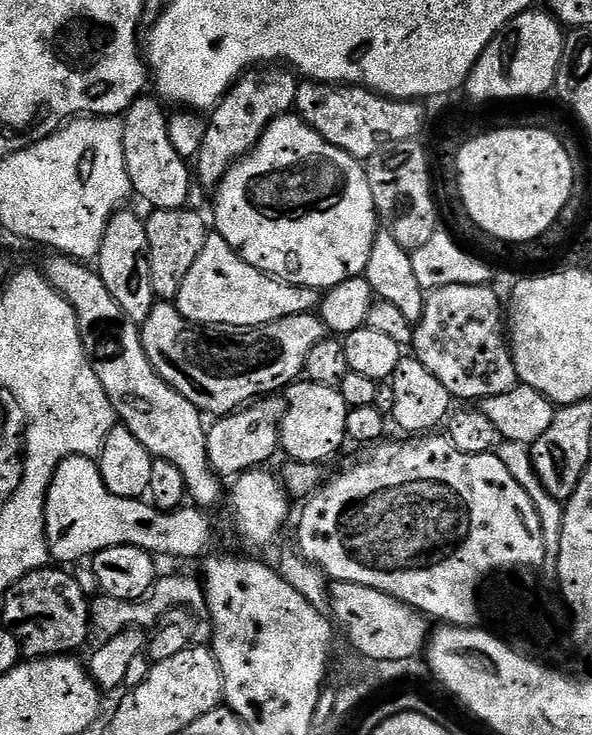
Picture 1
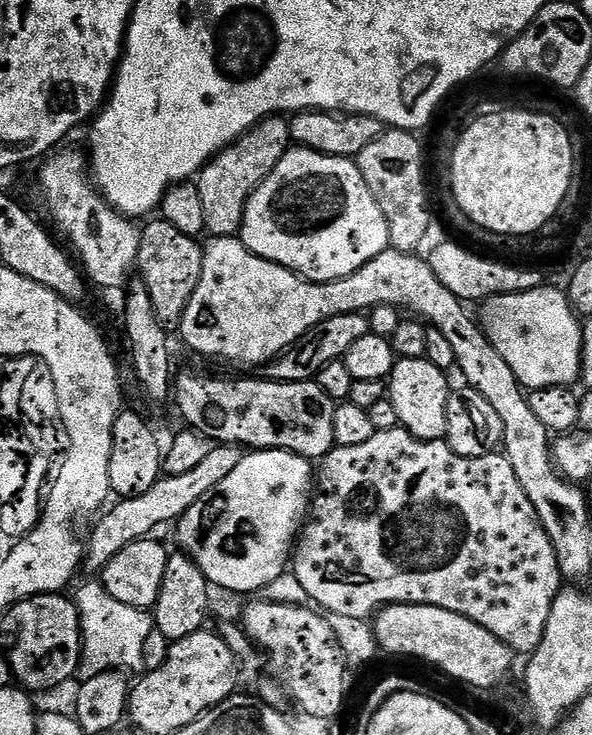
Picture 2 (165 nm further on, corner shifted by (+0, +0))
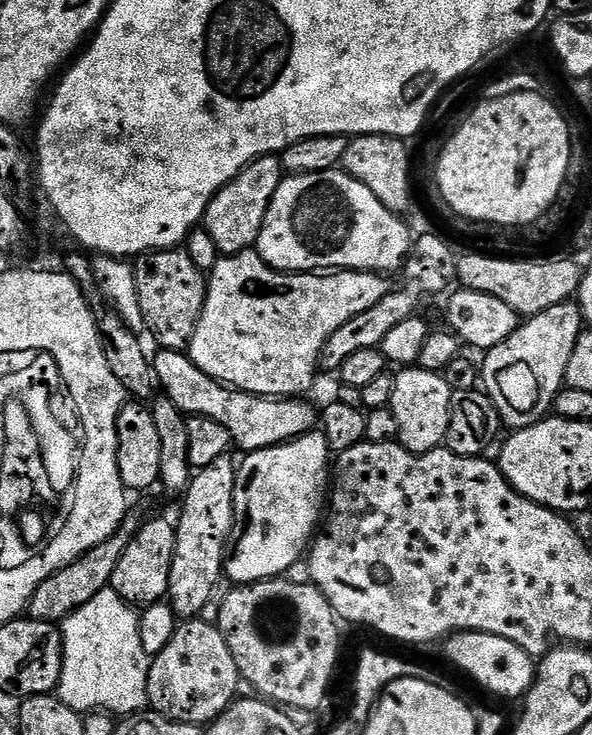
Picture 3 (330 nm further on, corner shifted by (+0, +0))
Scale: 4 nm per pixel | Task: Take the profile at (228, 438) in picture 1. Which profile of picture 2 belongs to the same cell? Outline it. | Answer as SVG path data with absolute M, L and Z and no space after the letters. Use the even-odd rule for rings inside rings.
M216 444L210 450L210 454L206 454L205 460L199 466L194 466L194 470L188 471L187 474L161 475L154 482L154 486L146 490L146 494L117 499L115 501L117 504L113 503L99 517L101 520L93 526L88 540L86 536L86 555L82 561L83 571L103 573L104 567L110 562L110 558L114 558L114 554L118 554L118 550L126 550L126 546L151 537L155 533L152 531L159 524L171 525L179 520L181 514L190 510L190 506L194 506L194 502L210 494L214 486L222 482L222 478L228 477L238 467L238 462L242 462L244 455L246 452L243 447L234 444Z

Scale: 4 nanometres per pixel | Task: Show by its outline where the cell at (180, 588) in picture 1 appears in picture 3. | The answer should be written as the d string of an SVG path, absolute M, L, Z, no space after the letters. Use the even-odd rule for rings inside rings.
M111 586L94 594L86 606L62 621L64 657L58 699L81 714L111 714L116 718L145 711L148 703L150 657L142 646L140 612Z

